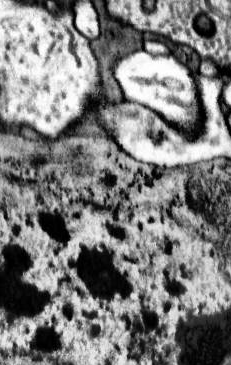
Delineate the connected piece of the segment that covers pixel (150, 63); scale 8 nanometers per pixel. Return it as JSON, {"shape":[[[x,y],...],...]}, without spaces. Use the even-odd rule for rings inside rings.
{"shape":[[[145,50],[131,52],[117,60],[113,74],[127,100],[157,112],[167,124],[177,128],[185,140],[193,140],[203,130],[203,108],[199,100],[199,88],[193,70],[175,58],[175,54],[153,56]]]}

